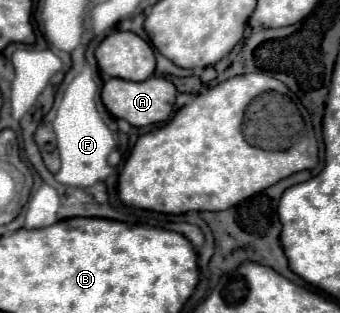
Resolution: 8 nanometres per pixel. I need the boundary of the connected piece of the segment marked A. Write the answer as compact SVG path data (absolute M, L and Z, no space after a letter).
M151 76L143 82L129 82L129 80L119 80L119 78L109 78L103 84L103 90L101 90L101 100L103 100L105 108L109 110L109 114L113 114L115 118L123 118L131 126L137 126L137 128L165 122L173 112L175 96L177 96L175 86L169 80L159 78L159 76Z

